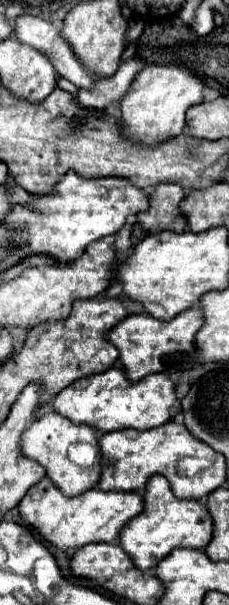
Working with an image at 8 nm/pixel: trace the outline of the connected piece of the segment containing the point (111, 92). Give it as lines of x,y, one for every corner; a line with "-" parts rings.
131,58
125,64
119,66
119,70
111,78
103,78
95,82
95,90
79,90
79,100
87,108
97,108
97,110
109,110
115,106
121,96
127,92
131,80
135,74
145,66
139,58

